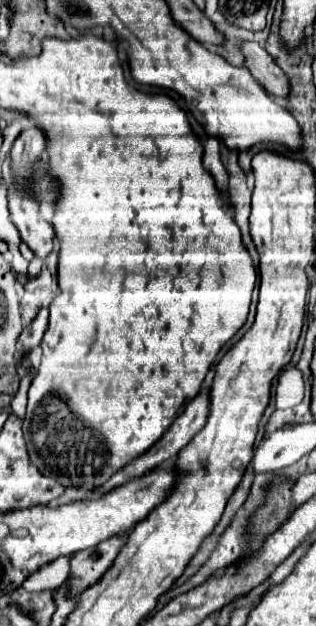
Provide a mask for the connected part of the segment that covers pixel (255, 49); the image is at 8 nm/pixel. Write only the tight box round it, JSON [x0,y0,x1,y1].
[241,41,289,99]

